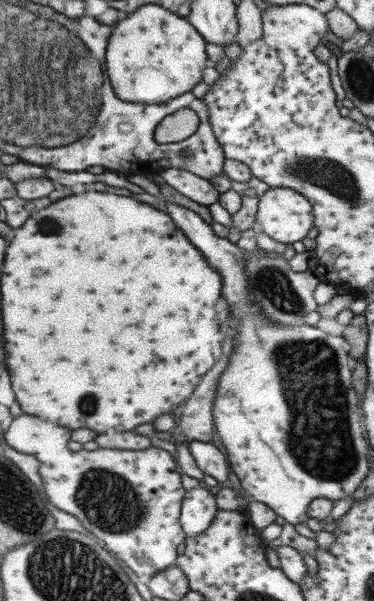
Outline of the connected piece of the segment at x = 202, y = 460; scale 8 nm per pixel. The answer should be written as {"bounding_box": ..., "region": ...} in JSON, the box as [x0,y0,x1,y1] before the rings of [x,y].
{"bounding_box":[188,440,232,482],"region":[[[194,440],[188,447],[199,469],[205,475],[214,477],[218,482],[229,479],[232,469],[227,461],[227,455],[218,445]]]}

